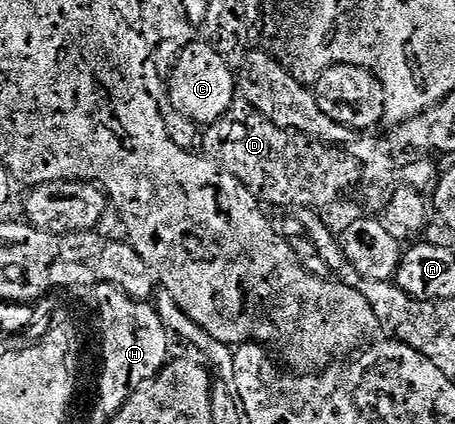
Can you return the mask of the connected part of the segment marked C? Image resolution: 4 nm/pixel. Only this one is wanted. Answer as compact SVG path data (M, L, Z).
M191 43L181 50L178 62L174 65L174 74L168 77L169 108L180 111L180 115L188 115L199 125L205 127L216 123L236 100L236 73L229 65L227 58L216 52L209 43Z

